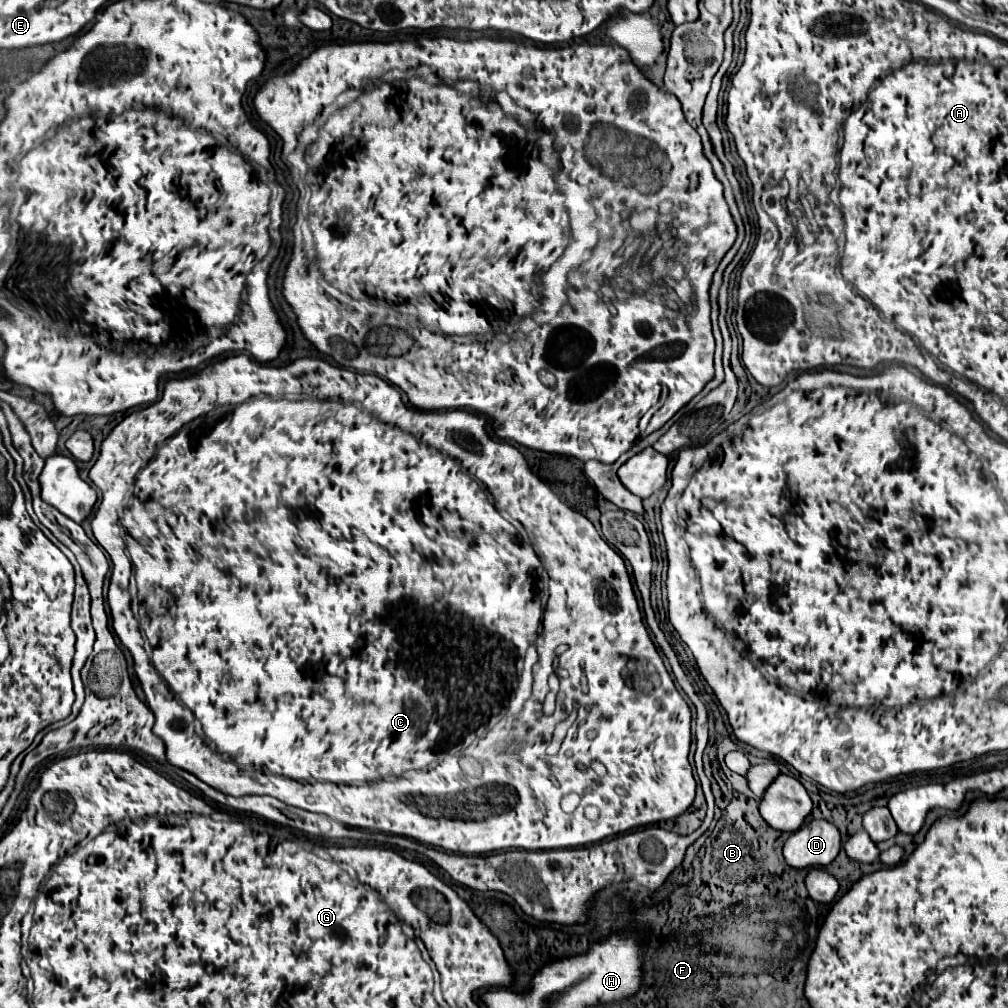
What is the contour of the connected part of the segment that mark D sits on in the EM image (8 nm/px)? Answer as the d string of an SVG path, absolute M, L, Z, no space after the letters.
M812 820L784 842L784 860L794 868L828 866L840 848L840 830L828 820Z

